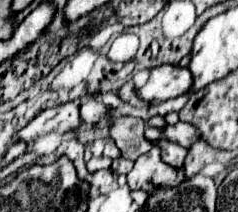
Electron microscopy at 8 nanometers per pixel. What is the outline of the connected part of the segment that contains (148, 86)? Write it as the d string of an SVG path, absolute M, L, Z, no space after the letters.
M159 65L149 71L149 81L141 89L137 89L137 95L147 103L165 101L189 91L191 83L193 77L189 69L175 65Z

